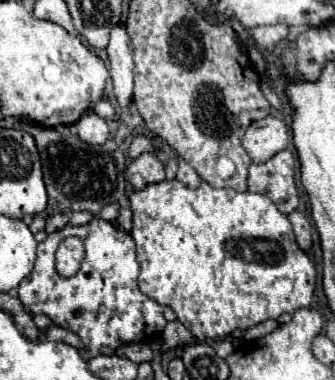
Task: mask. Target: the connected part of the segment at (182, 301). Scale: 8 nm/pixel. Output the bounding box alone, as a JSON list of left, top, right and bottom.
[130,180,316,340]

